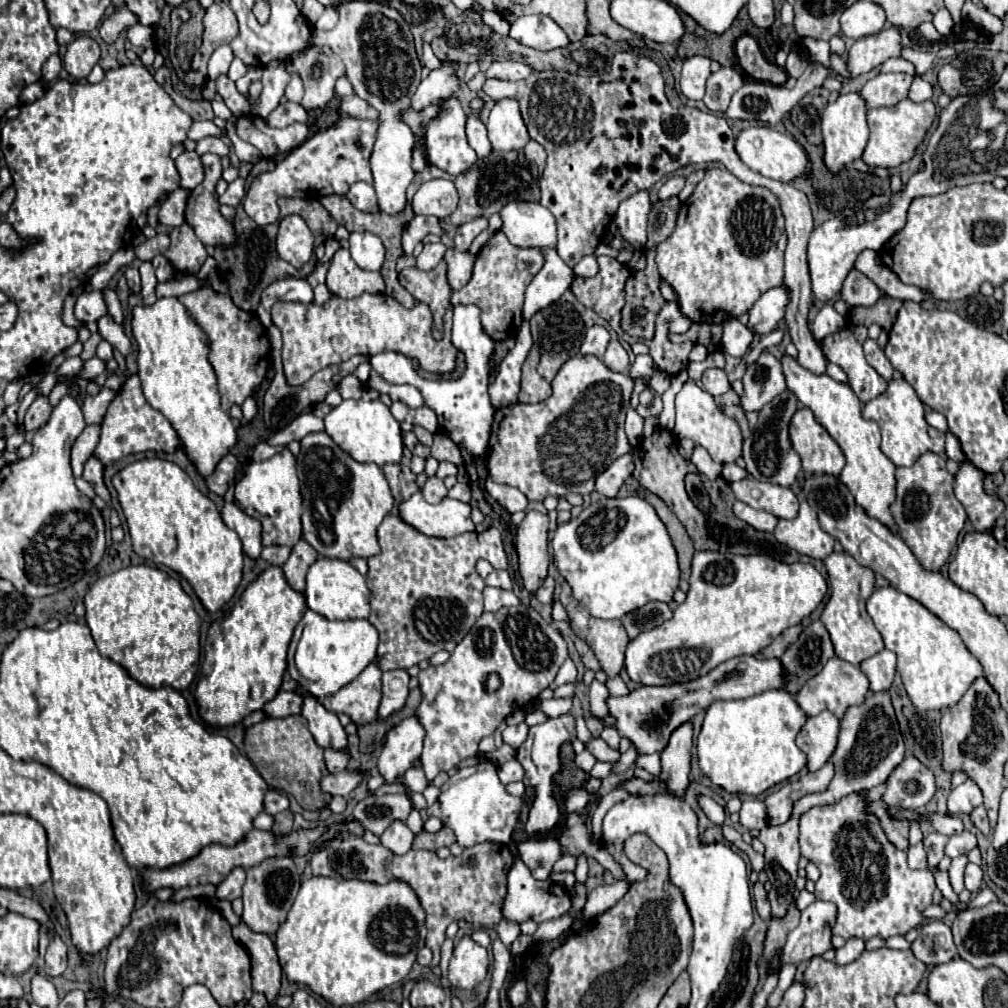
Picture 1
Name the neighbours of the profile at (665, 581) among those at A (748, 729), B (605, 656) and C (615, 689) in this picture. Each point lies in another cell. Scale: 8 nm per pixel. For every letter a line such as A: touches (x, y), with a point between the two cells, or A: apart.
A: apart
B: touches (602, 618)
C: apart

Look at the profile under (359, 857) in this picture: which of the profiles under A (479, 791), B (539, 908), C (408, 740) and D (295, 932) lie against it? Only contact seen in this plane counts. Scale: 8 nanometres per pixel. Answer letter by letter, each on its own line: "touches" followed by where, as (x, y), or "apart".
A: touches (486, 841)
B: touches (506, 888)
C: apart
D: touches (383, 884)

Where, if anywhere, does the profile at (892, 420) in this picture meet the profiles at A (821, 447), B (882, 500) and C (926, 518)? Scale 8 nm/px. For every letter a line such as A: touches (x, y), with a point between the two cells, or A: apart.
A: apart
B: touches (880, 434)
C: touches (918, 458)

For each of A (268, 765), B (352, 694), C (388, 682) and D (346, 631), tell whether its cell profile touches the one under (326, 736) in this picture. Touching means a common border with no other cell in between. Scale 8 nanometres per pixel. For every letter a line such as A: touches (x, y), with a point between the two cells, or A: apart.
A: touches (311, 732)
B: touches (327, 708)
C: apart
D: touches (311, 694)

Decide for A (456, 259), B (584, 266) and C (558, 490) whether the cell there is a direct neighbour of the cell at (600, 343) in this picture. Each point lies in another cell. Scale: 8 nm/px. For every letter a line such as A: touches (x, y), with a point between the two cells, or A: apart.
A: apart
B: apart
C: touches (591, 355)

